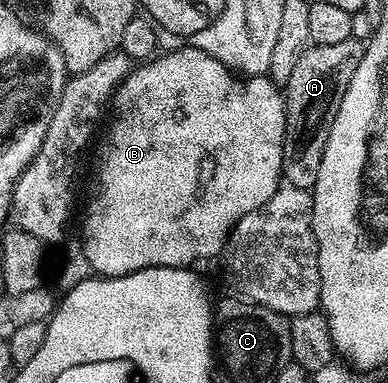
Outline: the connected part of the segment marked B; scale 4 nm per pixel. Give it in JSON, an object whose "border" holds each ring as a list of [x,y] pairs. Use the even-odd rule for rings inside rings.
{"border":[[[189,46],[178,48],[175,52],[170,52],[167,56],[163,54],[155,55],[153,60],[147,60],[139,63],[126,79],[122,81],[117,92],[112,97],[112,112],[114,108],[114,121],[110,124],[110,129],[106,132],[106,145],[98,152],[98,185],[94,188],[94,193],[90,196],[90,201],[86,204],[86,213],[82,216],[82,243],[80,248],[85,252],[88,262],[91,264],[95,273],[101,274],[103,277],[126,276],[129,272],[138,272],[142,268],[180,268],[183,266],[193,265],[193,260],[206,260],[209,256],[214,256],[223,251],[226,247],[226,241],[229,240],[231,232],[239,222],[245,218],[249,212],[256,211],[260,206],[264,206],[264,202],[268,202],[268,198],[272,198],[272,194],[277,192],[280,187],[280,177],[282,174],[282,139],[286,133],[286,98],[280,91],[279,85],[265,75],[252,76],[249,78],[239,78],[230,69],[226,68],[217,60],[208,54],[204,54],[204,50],[196,50]]]}

